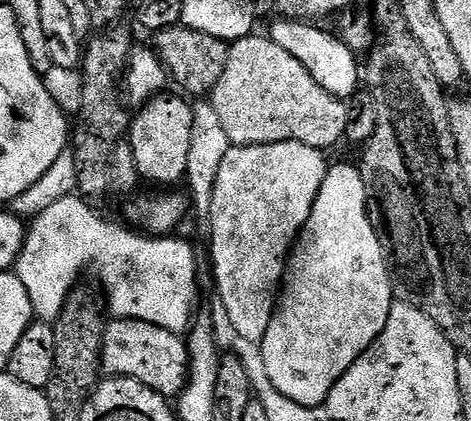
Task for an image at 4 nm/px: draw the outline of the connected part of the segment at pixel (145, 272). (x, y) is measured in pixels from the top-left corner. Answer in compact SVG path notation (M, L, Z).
M77 193L69 194L64 196L64 200L56 200L56 204L44 208L44 212L37 214L29 223L24 248L16 263L16 273L28 292L28 300L32 300L35 319L53 324L60 316L70 291L79 285L82 269L94 266L102 281L100 290L105 305L115 319L135 318L160 328L185 331L191 325L194 301L198 298L198 258L193 248L179 236L151 236L126 224L117 226L101 218L90 206L93 205Z

